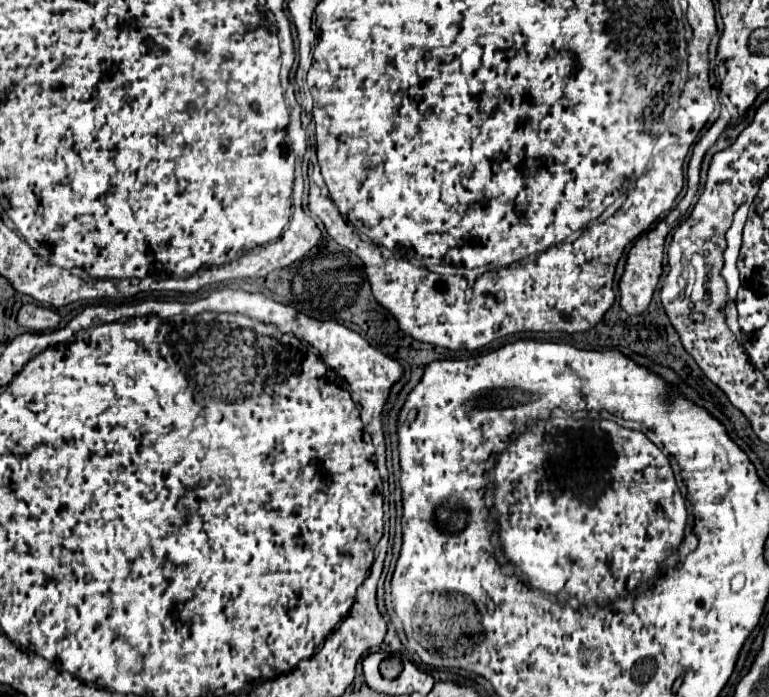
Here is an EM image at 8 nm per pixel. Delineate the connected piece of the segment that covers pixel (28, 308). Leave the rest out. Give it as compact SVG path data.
M24 304L18 312L18 324L34 332L54 330L58 328L58 322L60 322L60 316L54 310L38 304Z

